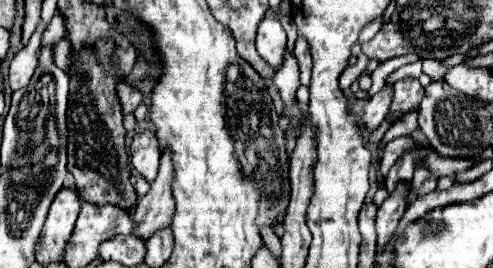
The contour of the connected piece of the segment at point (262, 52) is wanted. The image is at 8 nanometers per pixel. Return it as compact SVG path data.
M265 18L257 30L257 52L259 52L259 56L273 70L279 70L279 64L283 64L285 50L287 50L287 34L285 34L283 26L273 18Z

